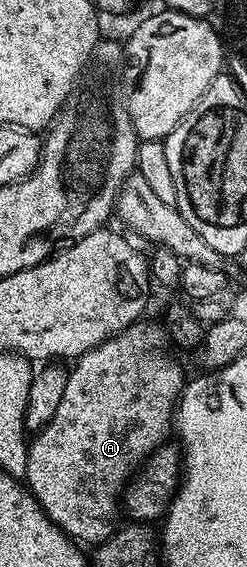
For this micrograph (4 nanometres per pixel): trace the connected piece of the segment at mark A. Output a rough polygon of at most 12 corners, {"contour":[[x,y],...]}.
{"contour":[[136,321],[74,360],[26,486],[80,544],[117,530],[185,374]]}

